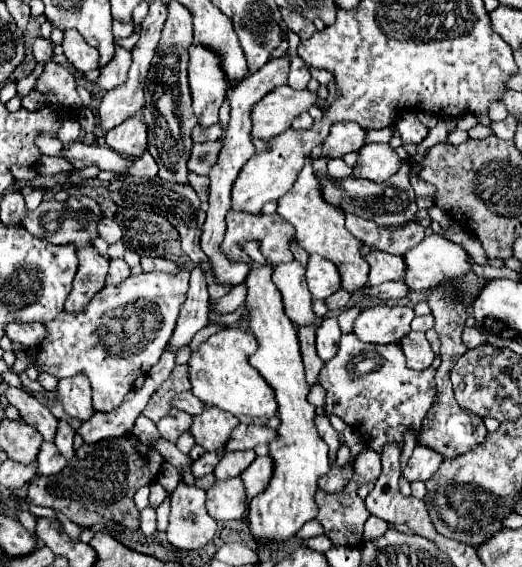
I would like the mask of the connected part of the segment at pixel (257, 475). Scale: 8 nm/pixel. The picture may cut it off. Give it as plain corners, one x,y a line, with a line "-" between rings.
255,457
255,461
249,465
249,469
245,469
245,473
241,473
241,481
245,485
245,495
247,495
247,507
249,501
261,493
261,489
265,489
265,485
269,483
273,471
273,461
269,461
269,457

